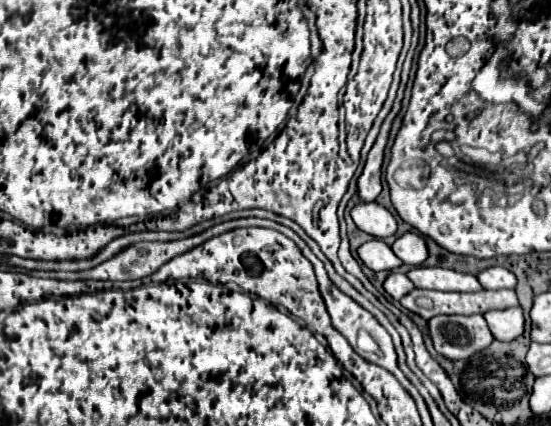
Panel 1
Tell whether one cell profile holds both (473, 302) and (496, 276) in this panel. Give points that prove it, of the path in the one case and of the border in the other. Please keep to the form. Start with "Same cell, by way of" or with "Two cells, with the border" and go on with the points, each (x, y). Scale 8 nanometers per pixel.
Two cells, with the border (484, 290), (515, 290)

